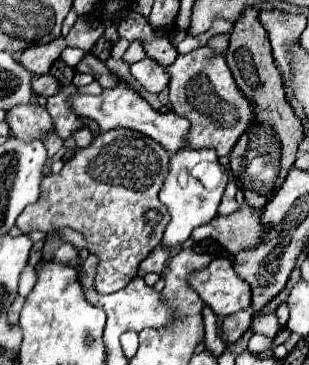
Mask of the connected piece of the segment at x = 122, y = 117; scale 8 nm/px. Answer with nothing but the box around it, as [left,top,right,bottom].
[68,85,188,153]

